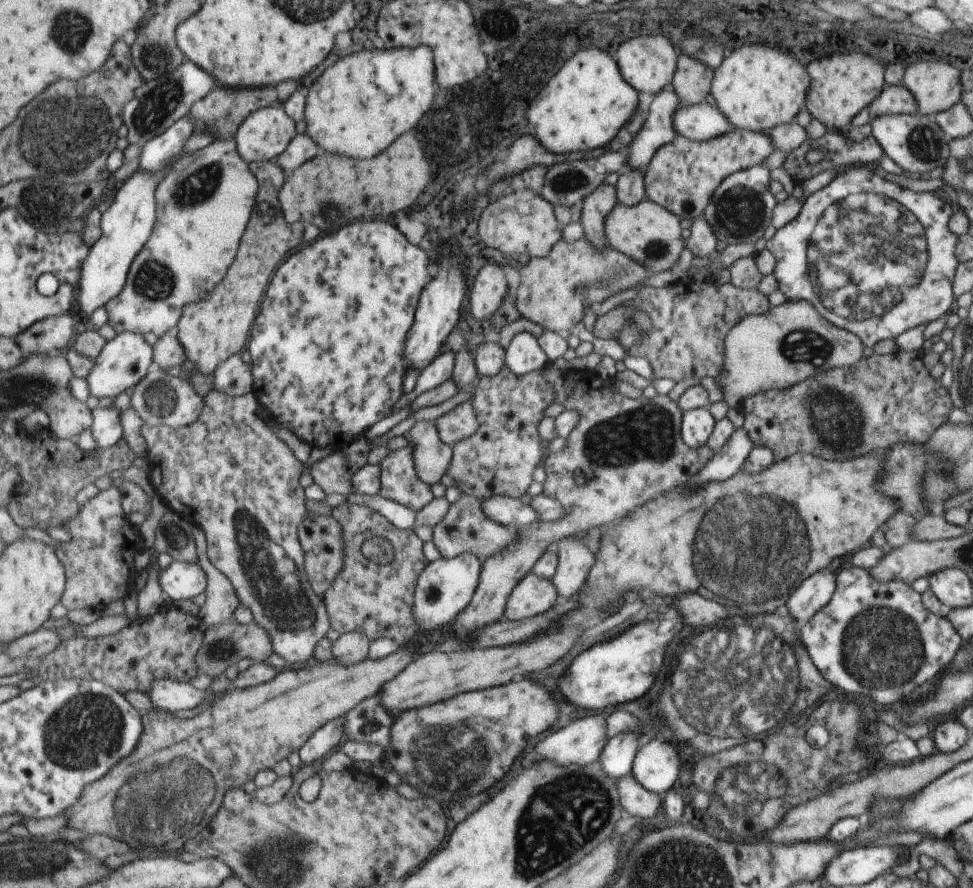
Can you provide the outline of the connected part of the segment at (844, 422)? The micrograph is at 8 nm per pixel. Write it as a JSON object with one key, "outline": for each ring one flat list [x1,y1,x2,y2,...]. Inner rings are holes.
{"outline":[[896,348,895,351,885,354,877,355,874,354,870,357,864,357,856,365,852,365,846,368,836,368,829,371,824,371,820,374,814,374,814,376,809,376,806,380,790,386,790,388,784,388,778,390,775,393,758,393,755,396,745,398,744,406,742,411,744,412,745,422,742,427,748,432,748,437,754,443,754,447,767,446,772,450,775,456,776,461,784,460,794,453,804,452,812,453,813,455,825,458,829,461,841,461,841,460,850,460,856,457,862,457,863,455,868,455,872,450,887,450,892,446,899,444,899,442,910,441,911,443,925,443,926,440,931,437,933,432,936,432,938,426,942,426,948,420,948,412,952,408,952,399,951,394,948,394,940,382,936,382,930,372,926,370,926,366,922,364,918,352,906,352,900,348]]}

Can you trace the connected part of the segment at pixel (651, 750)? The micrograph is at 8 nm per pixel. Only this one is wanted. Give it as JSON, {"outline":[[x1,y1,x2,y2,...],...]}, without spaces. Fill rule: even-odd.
{"outline":[[657,737,652,738,646,745,637,750,632,773,634,778,646,790,663,796,668,789,672,789,676,780,678,780,678,772,680,772,680,756,676,748,664,740]]}

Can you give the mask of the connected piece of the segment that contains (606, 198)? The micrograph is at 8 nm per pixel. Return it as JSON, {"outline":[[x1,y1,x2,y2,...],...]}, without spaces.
{"outline":[[606,182,598,185,581,205,581,225,585,237,599,249,607,247,605,236,605,218,617,205,617,190]]}

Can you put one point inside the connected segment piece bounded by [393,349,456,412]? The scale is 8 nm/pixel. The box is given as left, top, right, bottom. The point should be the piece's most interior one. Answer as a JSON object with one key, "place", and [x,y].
{"place":[440,370]}

